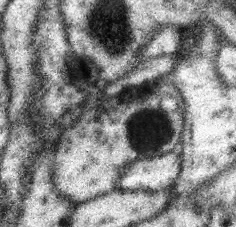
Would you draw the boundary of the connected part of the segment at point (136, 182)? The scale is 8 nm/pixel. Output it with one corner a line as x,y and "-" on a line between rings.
178,150
134,161
122,171
117,190
155,193
160,189
170,189
175,185
181,167

